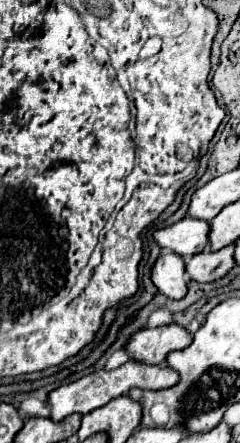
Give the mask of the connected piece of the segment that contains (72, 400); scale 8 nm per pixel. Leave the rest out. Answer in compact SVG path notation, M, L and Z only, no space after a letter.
M126 362L116 370L100 370L100 372L88 374L88 376L76 380L76 382L72 382L72 384L66 384L66 386L52 390L48 394L48 406L52 410L50 420L60 422L72 412L78 412L78 414L92 412L94 408L108 404L112 398L126 394L130 388L160 390L160 388L170 388L176 382L178 382L178 374L174 374L174 370L170 370L166 366L148 366L148 364L138 364L138 362Z

